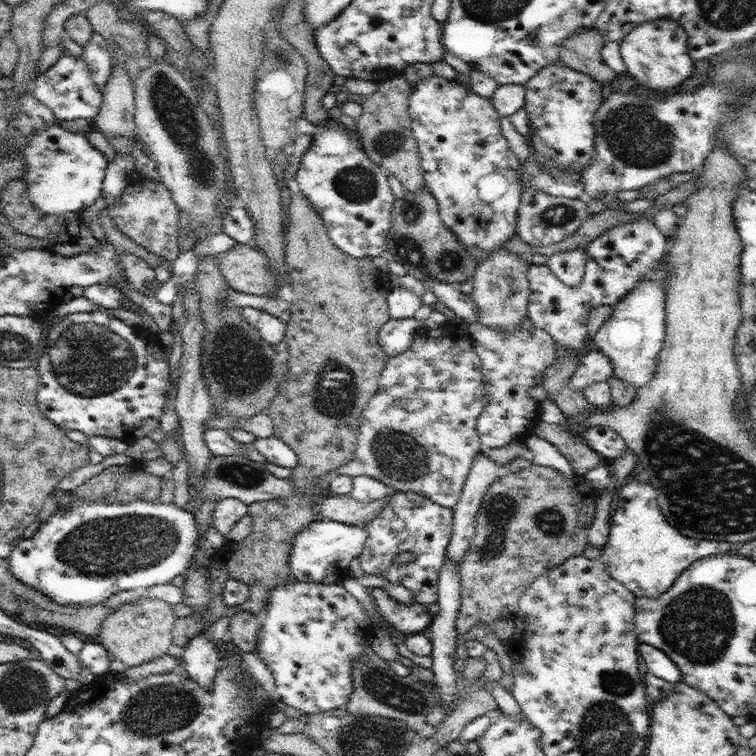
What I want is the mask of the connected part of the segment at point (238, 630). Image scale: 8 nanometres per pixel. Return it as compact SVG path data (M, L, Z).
M241 611L229 620L228 637L232 644L244 652L256 652L261 620L250 612Z

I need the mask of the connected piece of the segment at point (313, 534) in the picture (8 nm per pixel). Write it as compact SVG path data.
M324 519L312 521L308 528L298 532L294 547L290 553L289 568L292 576L301 582L315 584L342 585L344 579L350 577L348 565L355 557L359 557L366 544L366 529L335 520Z

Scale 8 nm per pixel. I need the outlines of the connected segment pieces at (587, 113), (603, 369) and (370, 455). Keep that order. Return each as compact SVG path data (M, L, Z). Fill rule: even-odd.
M559 62L542 68L528 80L524 89L524 108L532 131L530 144L542 156L554 159L564 169L580 173L593 156L593 121L604 100L601 85L586 73L577 72Z
M595 347L585 350L581 360L570 379L576 391L584 392L586 385L607 381L613 375L610 358Z
M450 323L434 329L421 329L410 348L387 359L378 388L362 412L355 456L342 468L338 467L338 472L344 476L371 476L383 482L392 494L415 492L440 506L453 507L482 447L476 423L487 402L484 386L486 379L481 360L464 327Z

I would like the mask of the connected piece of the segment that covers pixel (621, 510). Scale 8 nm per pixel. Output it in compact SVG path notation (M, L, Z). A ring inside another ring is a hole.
M632 480L622 485L618 494L618 507L611 516L609 539L600 560L608 574L636 598L661 596L690 564L734 548L730 542L692 539L668 524L658 504L658 491L648 481Z

